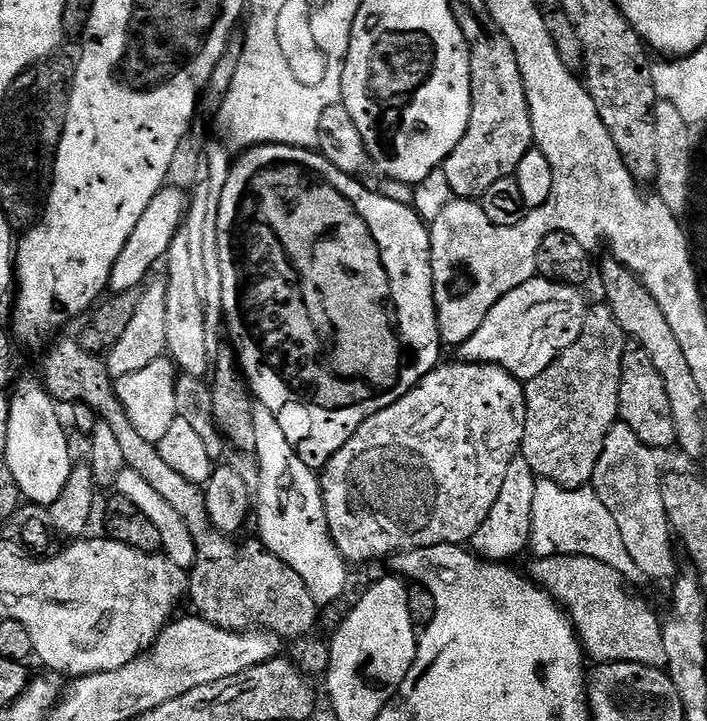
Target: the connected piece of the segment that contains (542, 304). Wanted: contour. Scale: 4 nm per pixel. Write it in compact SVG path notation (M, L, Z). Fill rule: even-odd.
M541 278L527 280L525 284L510 290L510 294L501 298L494 310L486 314L482 326L478 326L474 334L470 334L465 344L459 345L459 359L465 364L493 364L521 382L534 379L542 374L542 370L549 368L567 348L574 346L574 342L578 342L578 334L582 334L586 303L584 304L583 298L576 292L579 291L571 284Z

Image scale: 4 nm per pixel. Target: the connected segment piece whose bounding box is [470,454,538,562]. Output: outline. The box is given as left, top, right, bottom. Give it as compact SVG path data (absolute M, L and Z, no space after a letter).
M522 454L510 462L497 501L491 507L486 521L472 535L470 546L475 555L493 562L508 562L511 561L510 558L528 548L537 479Z

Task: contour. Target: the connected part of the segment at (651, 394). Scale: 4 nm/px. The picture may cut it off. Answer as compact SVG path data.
M629 343L622 354L622 382L620 383L620 415L619 419L646 446L663 450L672 448L676 443L674 430L674 414L670 411L670 397L666 394L666 385L662 383L662 374L654 370L654 362L650 362L650 354L642 350L642 346Z

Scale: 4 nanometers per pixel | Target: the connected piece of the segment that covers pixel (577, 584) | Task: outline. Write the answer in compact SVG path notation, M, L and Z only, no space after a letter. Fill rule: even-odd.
M542 556L531 561L532 572L531 579L535 580L544 591L549 592L556 603L568 613L568 619L576 628L576 634L580 637L580 647L584 649L584 655L589 661L596 664L617 664L618 662L630 662L631 664L641 664L642 666L650 666L651 668L664 668L667 665L666 645L662 642L662 634L664 633L664 625L661 617L656 617L656 612L643 600L640 596L635 596L633 589L622 574L618 574L618 570L614 570L614 566L606 566L606 562L598 562L598 558L586 558L585 556Z

